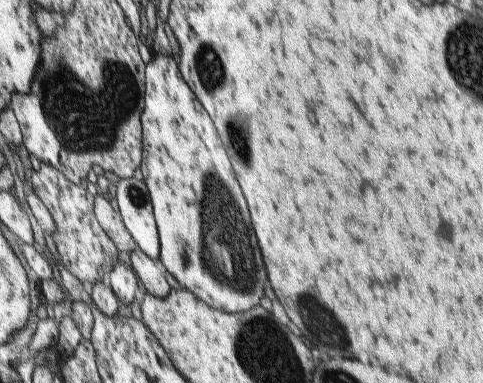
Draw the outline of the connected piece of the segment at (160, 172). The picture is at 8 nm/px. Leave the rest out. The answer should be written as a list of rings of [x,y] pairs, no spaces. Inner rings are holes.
[[[152,55],[148,63],[148,95],[144,95],[144,103],[144,167],[138,167],[137,173],[147,187],[153,209],[159,237],[159,260],[182,290],[191,292],[211,308],[231,314],[251,310],[254,305],[258,305],[258,299],[262,297],[266,275],[250,227],[246,203],[234,179],[222,141],[218,139],[216,129],[202,105],[186,87],[176,59],[165,55]],[[202,237],[212,257],[216,257],[216,269],[222,271],[222,275],[226,277],[226,281],[222,283],[216,283],[214,277],[208,275],[202,267]]]

